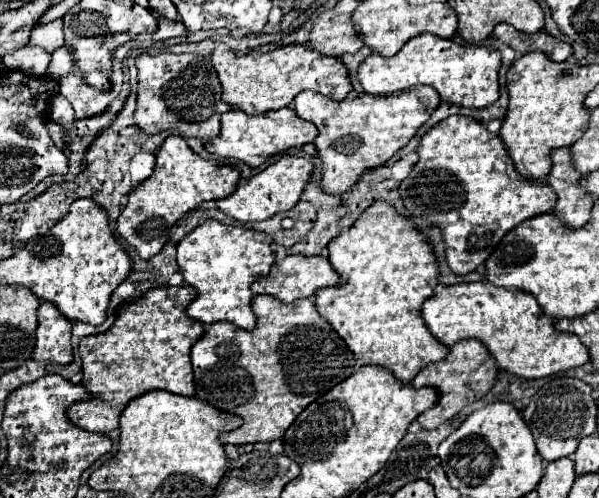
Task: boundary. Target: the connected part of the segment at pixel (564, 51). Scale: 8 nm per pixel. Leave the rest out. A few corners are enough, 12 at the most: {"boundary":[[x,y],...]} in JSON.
{"boundary":[[556,41],[552,59],[564,61],[572,55],[568,43]]}

